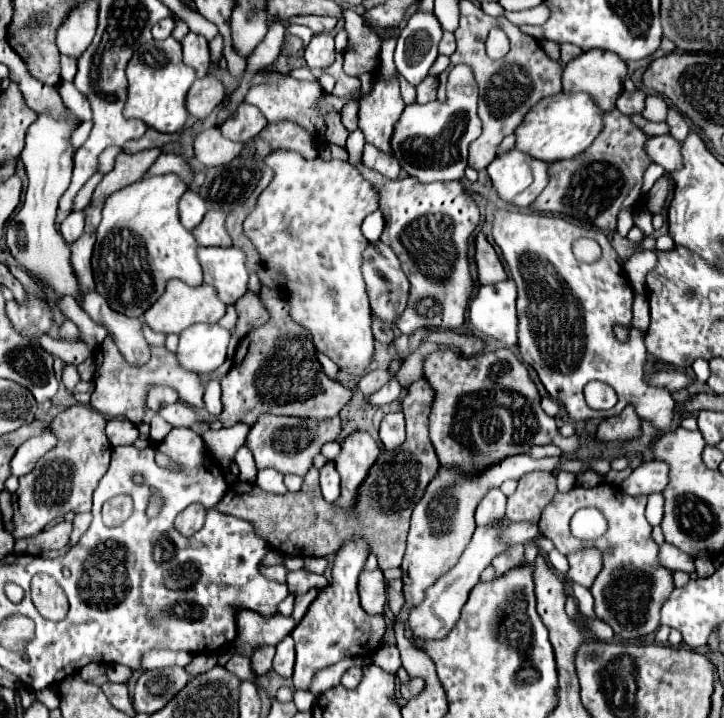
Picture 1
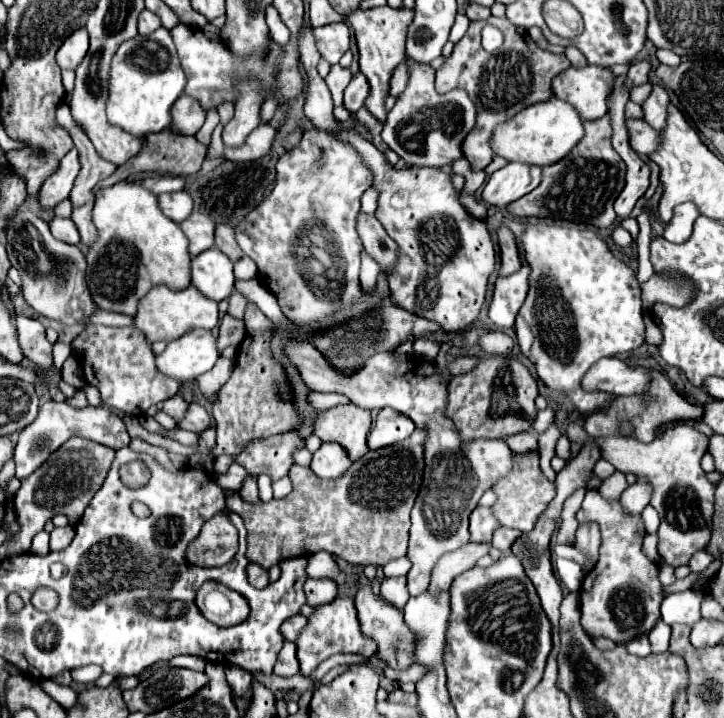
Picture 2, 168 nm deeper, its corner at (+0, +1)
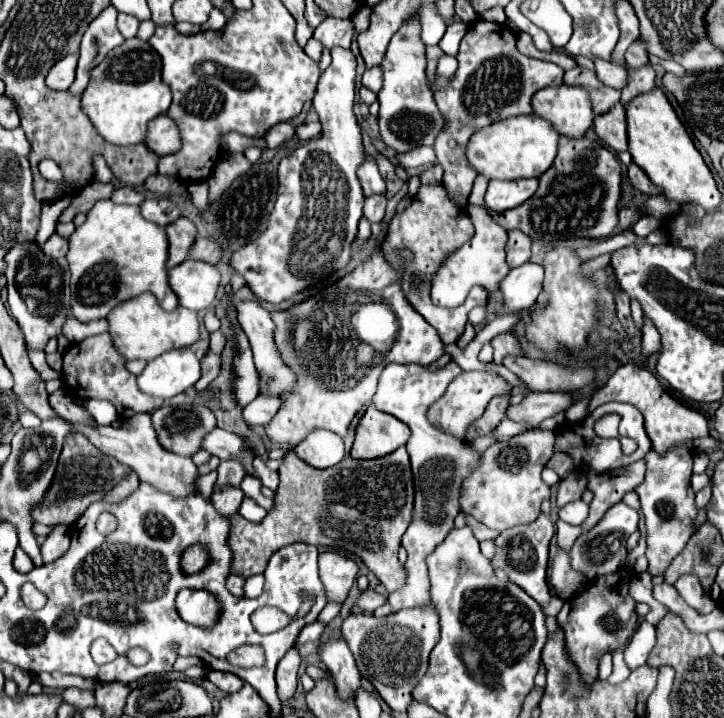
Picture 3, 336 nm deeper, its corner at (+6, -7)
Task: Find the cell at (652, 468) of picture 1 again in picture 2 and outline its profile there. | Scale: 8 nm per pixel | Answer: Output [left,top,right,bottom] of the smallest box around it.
[620,480,652,514]

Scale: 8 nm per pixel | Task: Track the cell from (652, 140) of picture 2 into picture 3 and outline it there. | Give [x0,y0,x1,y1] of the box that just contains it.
[592,104,628,152]

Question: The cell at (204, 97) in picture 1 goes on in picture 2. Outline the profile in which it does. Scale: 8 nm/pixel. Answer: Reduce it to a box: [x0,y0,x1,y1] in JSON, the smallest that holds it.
[172,94,206,136]

